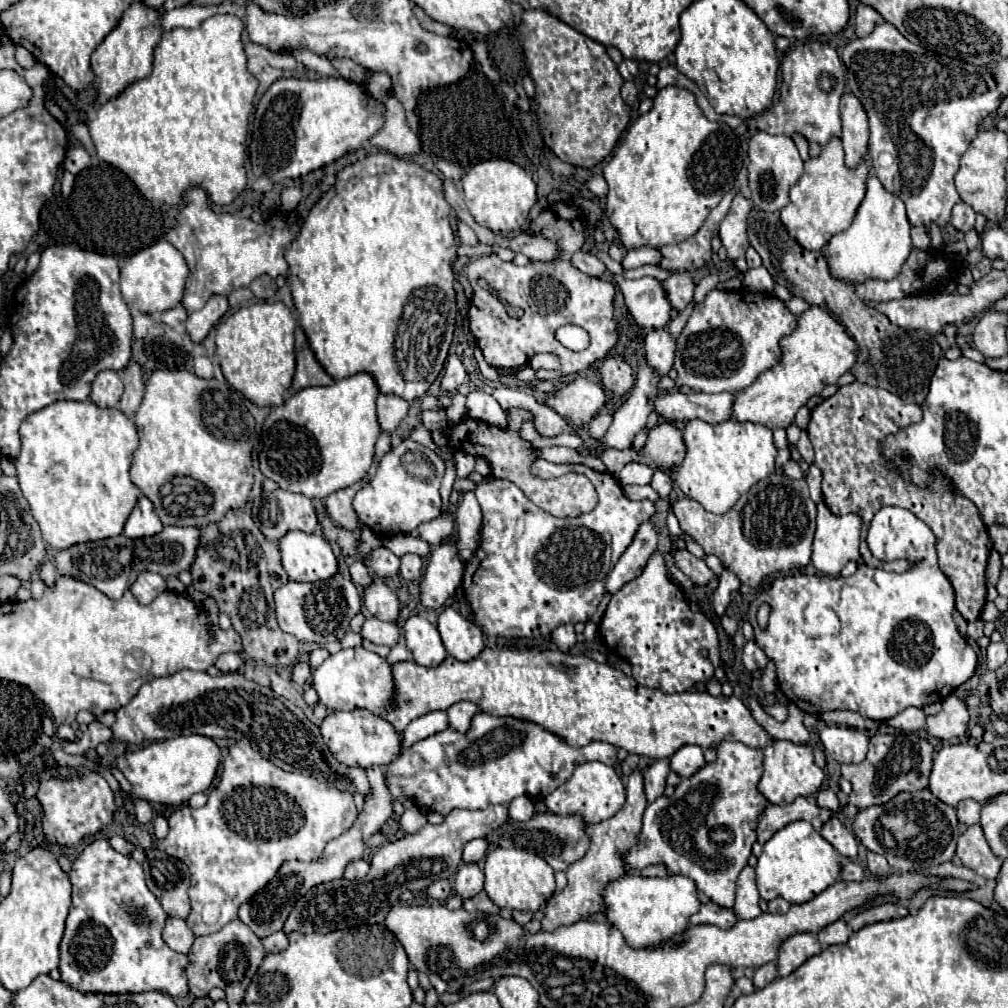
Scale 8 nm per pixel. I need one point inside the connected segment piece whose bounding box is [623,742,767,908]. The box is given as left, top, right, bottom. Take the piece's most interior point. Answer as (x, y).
(705, 831)

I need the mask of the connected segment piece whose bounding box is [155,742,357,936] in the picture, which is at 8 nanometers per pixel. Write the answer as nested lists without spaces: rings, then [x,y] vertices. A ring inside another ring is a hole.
[[[237,742],[223,760],[223,774],[219,784],[209,792],[207,804],[203,808],[179,806],[169,816],[169,834],[155,844],[159,850],[189,866],[191,914],[187,916],[187,924],[195,936],[203,936],[207,932],[217,932],[223,924],[235,920],[239,904],[259,892],[285,860],[317,860],[323,854],[325,844],[349,830],[355,820],[357,808],[353,794],[339,792],[311,776],[285,772],[259,756],[259,752],[251,750],[247,742]]]

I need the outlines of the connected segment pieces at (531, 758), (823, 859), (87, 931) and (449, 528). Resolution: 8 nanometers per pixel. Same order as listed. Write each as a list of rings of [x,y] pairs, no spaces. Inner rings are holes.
[[[477,712],[465,734],[447,728],[419,740],[405,748],[383,772],[393,798],[411,798],[423,812],[447,816],[453,808],[481,810],[491,804],[509,806],[509,802],[521,794],[543,800],[543,796],[569,780],[577,764],[599,760],[607,766],[615,766],[615,752],[615,746],[607,742],[589,742],[587,746],[573,748],[533,722]]]
[[[797,820],[787,824],[787,828],[781,828],[771,840],[767,840],[755,872],[763,900],[783,896],[791,904],[803,904],[839,880],[841,856],[815,828],[811,828],[811,824]]]
[[[95,840],[91,844],[87,844],[83,848],[83,852],[75,858],[73,862],[73,868],[69,872],[69,878],[71,878],[71,884],[73,884],[73,908],[69,910],[69,916],[67,916],[67,926],[65,926],[65,934],[63,934],[63,940],[61,940],[61,946],[59,946],[59,972],[61,972],[61,980],[65,984],[69,984],[71,988],[79,990],[79,992],[101,992],[101,994],[127,994],[127,992],[147,992],[147,990],[157,990],[157,992],[163,992],[163,994],[169,994],[173,998],[183,998],[189,994],[189,988],[187,988],[187,978],[185,978],[185,968],[187,968],[187,956],[185,954],[179,954],[179,952],[173,952],[161,938],[161,928],[163,928],[163,922],[167,920],[167,914],[163,912],[159,900],[151,894],[151,890],[145,886],[145,874],[143,874],[143,868],[141,864],[137,864],[133,858],[129,856],[123,856],[119,852],[115,852],[107,840]],[[133,910],[141,910],[143,912],[143,922],[141,922],[141,916],[135,916]]]
[[[439,516],[431,522],[419,524],[419,528],[415,528],[415,532],[411,532],[411,536],[425,540],[429,544],[441,544],[443,540],[447,540],[453,534],[453,518],[451,516]]]

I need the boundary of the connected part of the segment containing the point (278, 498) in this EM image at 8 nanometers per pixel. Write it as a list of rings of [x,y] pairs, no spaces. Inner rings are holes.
[[[281,488],[273,492],[263,490],[259,518],[261,518],[261,532],[269,540],[279,540],[289,530],[301,530],[307,534],[317,530],[313,500],[303,494],[293,494]]]

